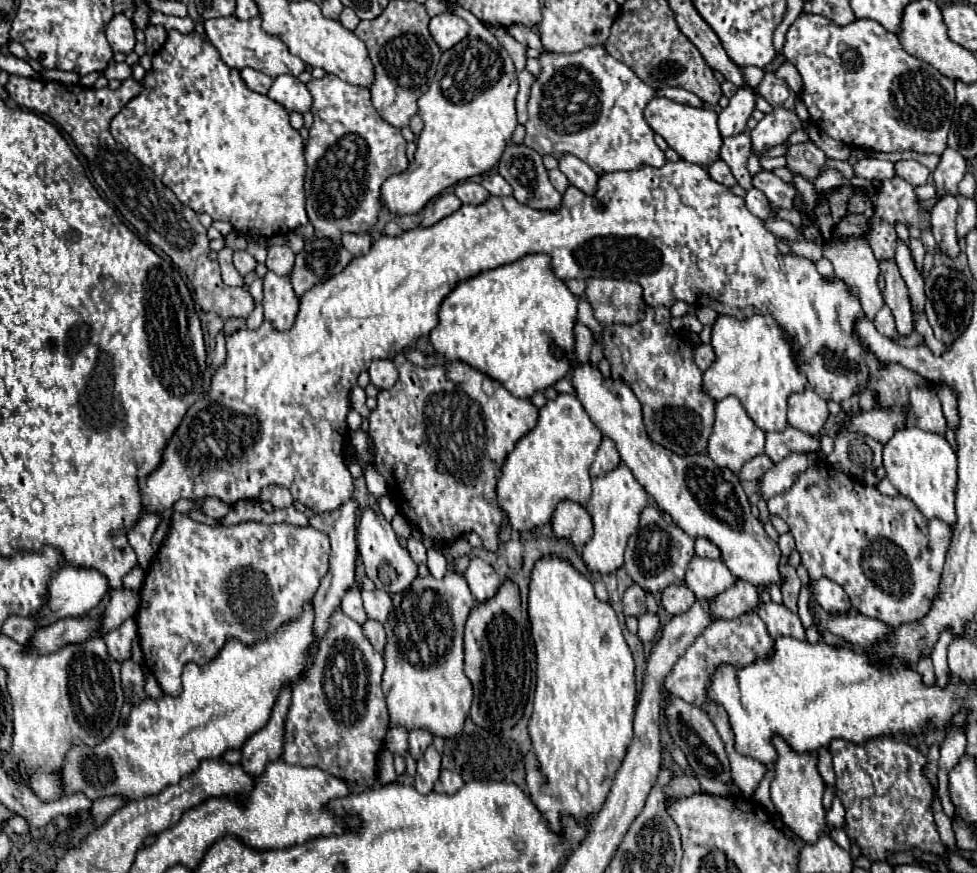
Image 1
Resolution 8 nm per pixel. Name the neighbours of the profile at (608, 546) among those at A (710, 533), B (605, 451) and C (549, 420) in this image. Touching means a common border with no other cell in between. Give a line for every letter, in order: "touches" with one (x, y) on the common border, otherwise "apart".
A: touches (637, 480)
B: touches (608, 472)
C: touches (591, 491)

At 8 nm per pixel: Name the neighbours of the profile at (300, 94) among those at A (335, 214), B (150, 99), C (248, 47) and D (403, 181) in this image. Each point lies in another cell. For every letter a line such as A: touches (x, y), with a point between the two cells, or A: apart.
A: touches (310, 95)
B: touches (278, 103)
C: touches (287, 73)
D: apart

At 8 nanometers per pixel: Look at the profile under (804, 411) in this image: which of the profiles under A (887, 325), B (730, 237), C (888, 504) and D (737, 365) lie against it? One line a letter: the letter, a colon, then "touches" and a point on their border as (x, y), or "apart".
A: apart
B: touches (817, 393)
C: apart
D: touches (787, 405)

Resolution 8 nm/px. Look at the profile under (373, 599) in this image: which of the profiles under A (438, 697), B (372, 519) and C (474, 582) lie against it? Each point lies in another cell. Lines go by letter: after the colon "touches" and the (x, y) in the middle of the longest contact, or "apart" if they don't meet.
A: touches (390, 610)
B: touches (384, 590)
C: apart

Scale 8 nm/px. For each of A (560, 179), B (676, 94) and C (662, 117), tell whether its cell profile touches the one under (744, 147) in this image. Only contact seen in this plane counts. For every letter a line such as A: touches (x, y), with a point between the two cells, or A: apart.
A: apart
B: apart
C: touches (719, 147)

